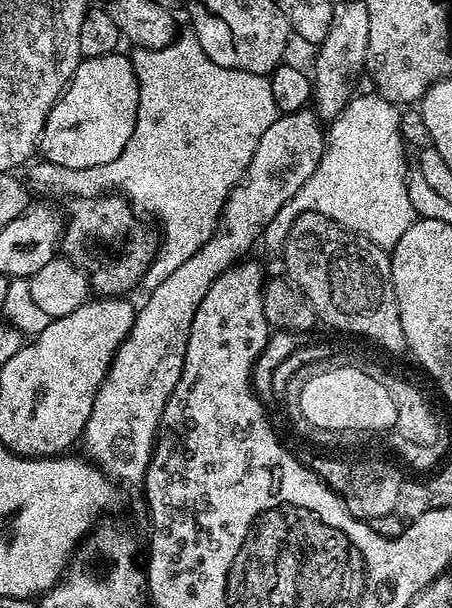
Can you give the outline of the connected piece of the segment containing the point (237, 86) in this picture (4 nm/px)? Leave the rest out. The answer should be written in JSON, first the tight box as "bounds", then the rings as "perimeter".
{"bounds":[23,31,279,292],"perimeter":[[[191,31],[182,32],[163,49],[138,48],[132,52],[131,61],[139,85],[139,109],[127,149],[123,149],[115,161],[107,161],[107,165],[91,169],[63,169],[54,163],[33,161],[24,168],[23,182],[37,197],[65,194],[68,197],[92,199],[94,195],[120,193],[138,212],[146,211],[161,219],[157,256],[140,281],[140,286],[150,292],[167,281],[167,277],[171,277],[171,273],[175,273],[175,269],[179,269],[187,257],[195,257],[195,253],[199,253],[199,249],[203,249],[203,245],[207,245],[209,238],[215,234],[227,197],[244,179],[245,170],[251,165],[251,157],[255,157],[259,137],[271,129],[279,112],[275,99],[271,97],[271,85],[266,76],[216,65],[203,53]]]}

